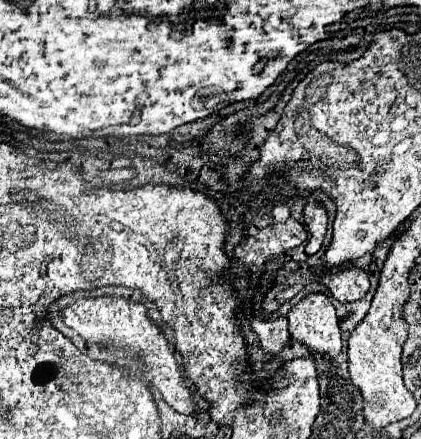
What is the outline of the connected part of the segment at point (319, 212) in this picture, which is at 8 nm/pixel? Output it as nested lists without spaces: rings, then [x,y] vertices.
[[[311,198],[311,200],[307,200],[307,204],[303,208],[303,218],[305,218],[303,224],[309,232],[309,238],[305,244],[305,254],[313,256],[323,246],[323,240],[327,234],[327,210]]]

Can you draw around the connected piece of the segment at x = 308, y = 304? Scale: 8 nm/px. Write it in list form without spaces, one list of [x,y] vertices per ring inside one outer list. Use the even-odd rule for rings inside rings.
[[[309,294],[295,304],[289,314],[291,338],[303,342],[309,350],[337,356],[341,352],[341,332],[333,304],[325,294]]]

